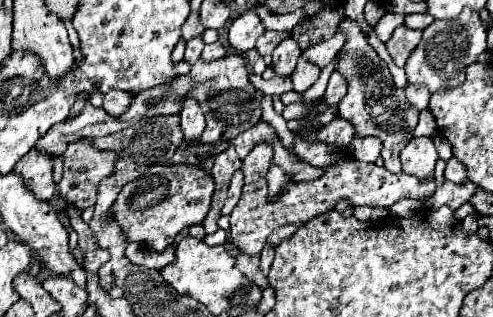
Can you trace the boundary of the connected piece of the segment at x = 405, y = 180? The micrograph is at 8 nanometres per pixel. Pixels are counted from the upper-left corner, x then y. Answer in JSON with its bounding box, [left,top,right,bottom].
[229,144,437,254]

